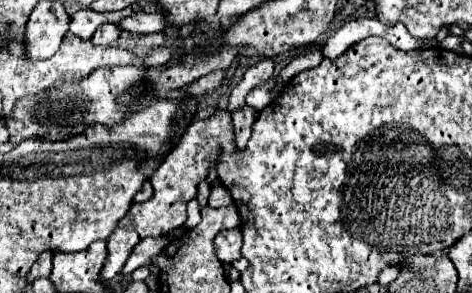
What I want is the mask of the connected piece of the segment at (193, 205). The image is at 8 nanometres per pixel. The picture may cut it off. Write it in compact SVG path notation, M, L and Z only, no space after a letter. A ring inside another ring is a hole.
M194 198L187 204L187 220L185 226L189 229L194 228L201 221L201 212L198 200Z

